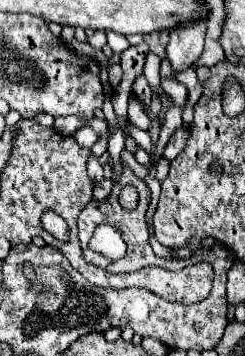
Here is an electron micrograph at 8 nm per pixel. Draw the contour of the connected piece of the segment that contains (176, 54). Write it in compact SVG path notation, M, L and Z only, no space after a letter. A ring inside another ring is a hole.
M195 21L191 25L177 27L169 33L167 43L167 59L173 69L173 77L177 73L187 71L201 55L205 39L205 21Z

